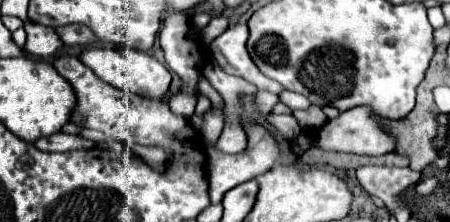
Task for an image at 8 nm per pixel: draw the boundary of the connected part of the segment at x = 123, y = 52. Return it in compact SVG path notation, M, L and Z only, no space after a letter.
M114 47L114 49L84 49L80 55L80 61L86 63L100 79L110 83L112 87L118 87L126 93L136 93L140 97L148 99L164 99L164 95L170 89L172 75L170 71L158 63L154 57L126 47Z

